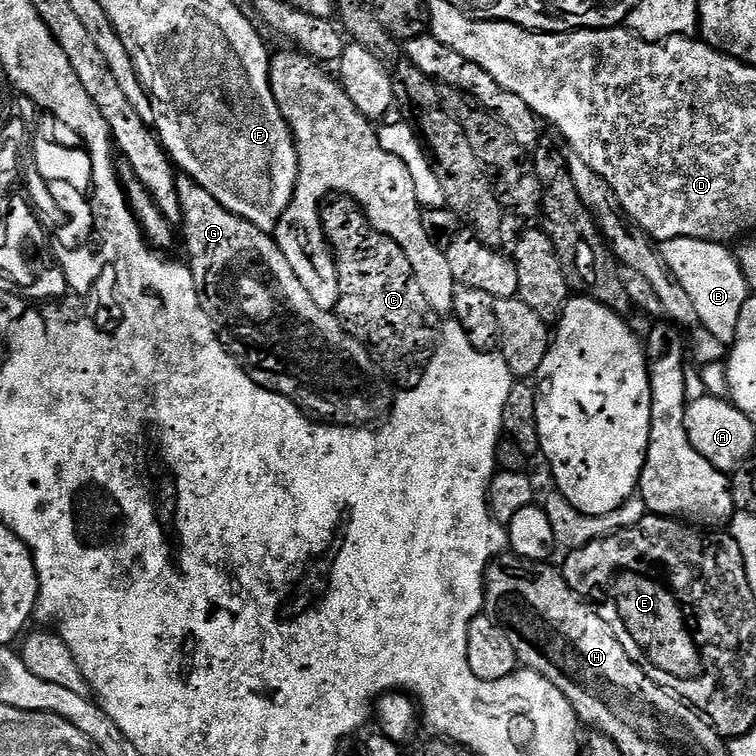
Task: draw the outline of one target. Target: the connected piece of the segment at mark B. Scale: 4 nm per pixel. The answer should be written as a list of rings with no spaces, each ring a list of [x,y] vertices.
[[[670,238],[659,245],[664,265],[678,282],[682,282],[686,294],[690,294],[690,302],[694,302],[699,327],[710,330],[717,338],[722,338],[724,344],[731,346],[736,341],[738,318],[748,300],[750,289],[740,269],[737,253],[728,248],[731,247],[698,238]]]

